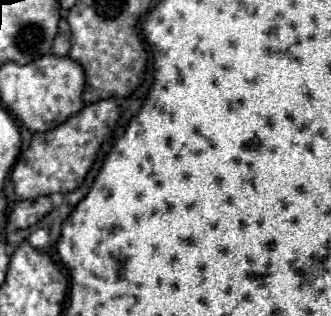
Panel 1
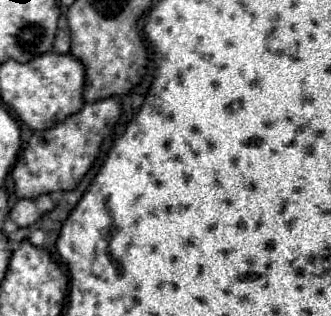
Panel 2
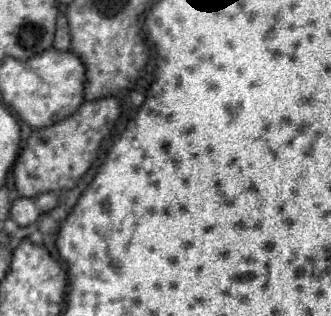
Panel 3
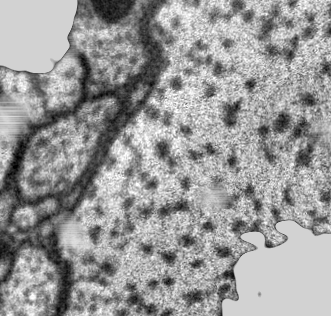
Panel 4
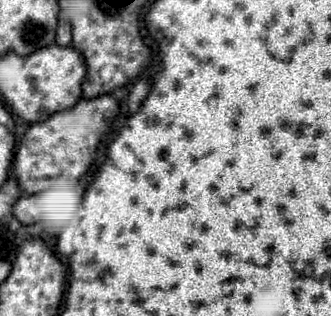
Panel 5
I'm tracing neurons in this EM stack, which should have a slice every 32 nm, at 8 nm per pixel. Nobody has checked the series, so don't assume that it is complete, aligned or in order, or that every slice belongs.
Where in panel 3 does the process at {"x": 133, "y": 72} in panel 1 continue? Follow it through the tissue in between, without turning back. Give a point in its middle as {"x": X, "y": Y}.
{"x": 106, "y": 37}

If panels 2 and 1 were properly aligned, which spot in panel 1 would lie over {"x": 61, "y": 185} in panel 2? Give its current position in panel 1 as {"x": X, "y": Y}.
{"x": 61, "y": 185}

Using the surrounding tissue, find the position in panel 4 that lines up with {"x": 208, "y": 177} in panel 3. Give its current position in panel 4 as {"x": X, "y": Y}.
{"x": 208, "y": 176}

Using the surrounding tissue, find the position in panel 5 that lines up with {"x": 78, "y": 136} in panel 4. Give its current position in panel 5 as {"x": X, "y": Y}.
{"x": 76, "y": 136}

